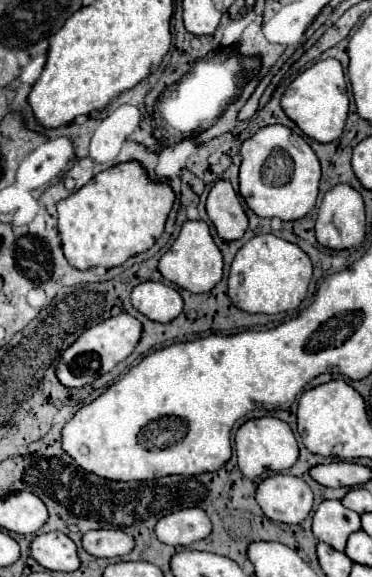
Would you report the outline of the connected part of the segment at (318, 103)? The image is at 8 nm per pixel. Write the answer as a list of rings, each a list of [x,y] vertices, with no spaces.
[[[325,58],[307,68],[287,86],[281,98],[281,108],[303,130],[303,134],[325,144],[325,142],[335,142],[341,136],[347,120],[347,102],[349,96],[347,96],[343,66],[335,58]]]

